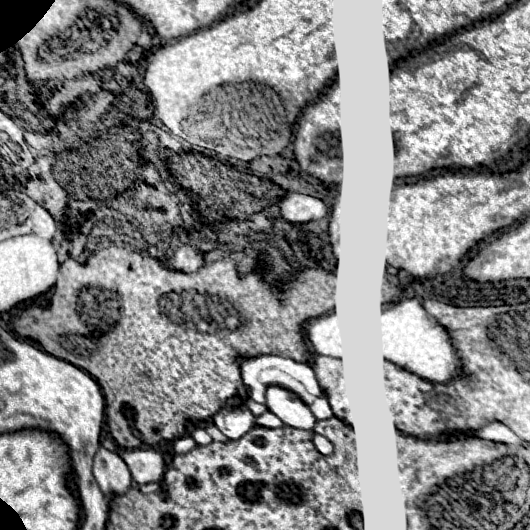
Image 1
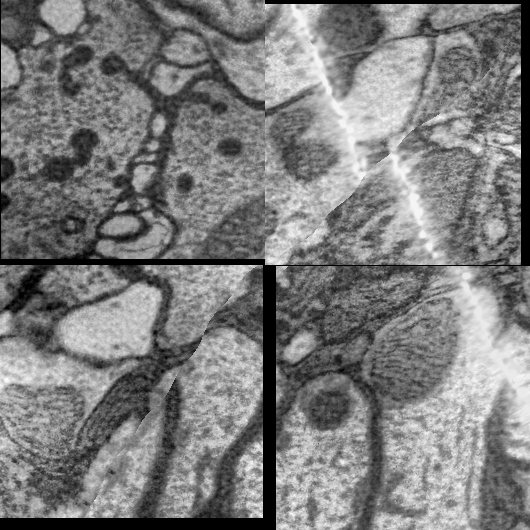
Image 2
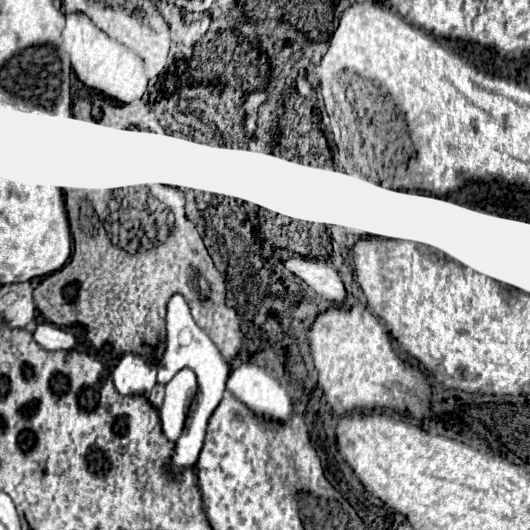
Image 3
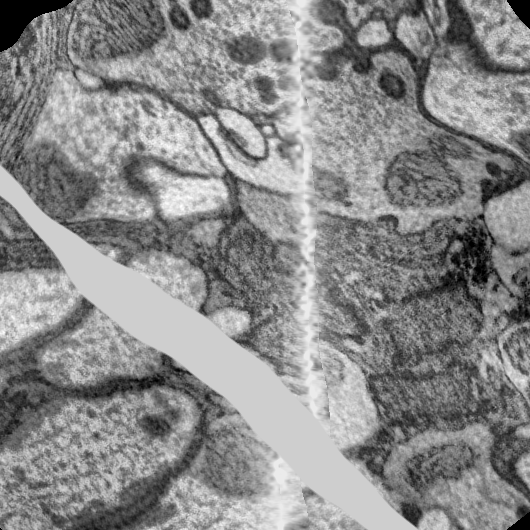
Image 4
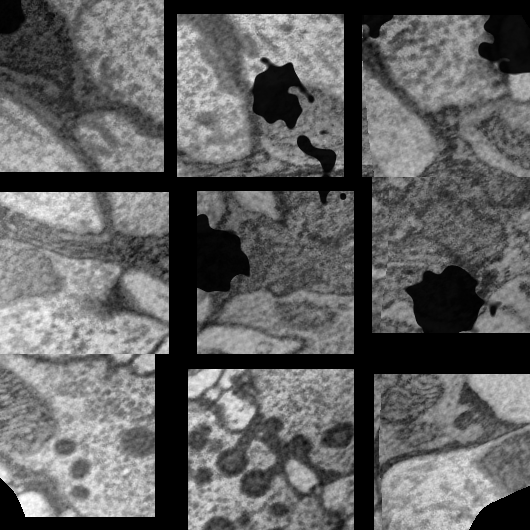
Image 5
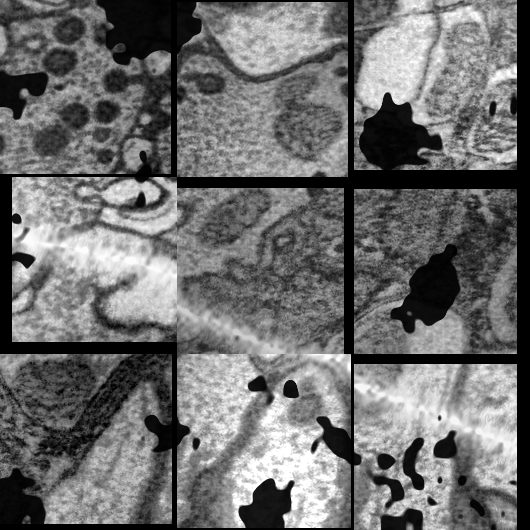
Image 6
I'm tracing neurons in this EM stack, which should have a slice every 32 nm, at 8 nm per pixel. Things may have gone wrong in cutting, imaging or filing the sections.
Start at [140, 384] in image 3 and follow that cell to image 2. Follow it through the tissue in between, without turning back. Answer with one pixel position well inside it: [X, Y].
[143, 177]

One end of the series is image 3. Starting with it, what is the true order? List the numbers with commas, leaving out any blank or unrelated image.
3, 5, 4, 6, 1, 2

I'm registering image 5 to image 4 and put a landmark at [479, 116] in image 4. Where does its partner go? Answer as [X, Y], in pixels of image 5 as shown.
[437, 476]

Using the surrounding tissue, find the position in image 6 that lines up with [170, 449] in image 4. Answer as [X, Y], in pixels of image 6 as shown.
[332, 409]

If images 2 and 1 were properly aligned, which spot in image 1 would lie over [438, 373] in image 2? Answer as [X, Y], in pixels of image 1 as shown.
[242, 82]

